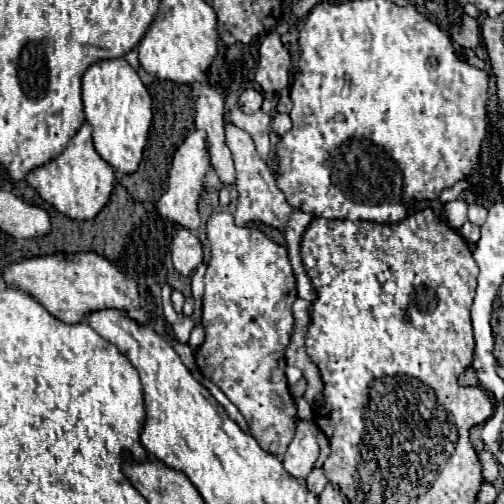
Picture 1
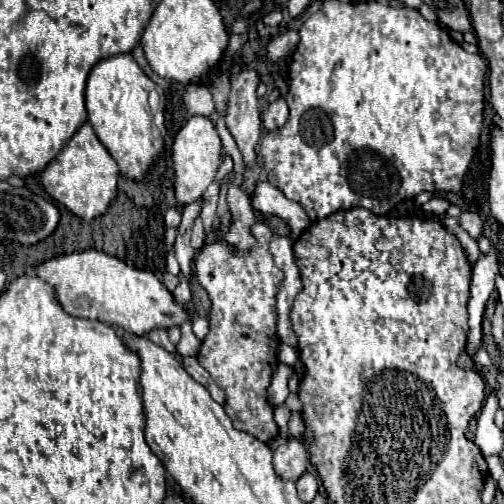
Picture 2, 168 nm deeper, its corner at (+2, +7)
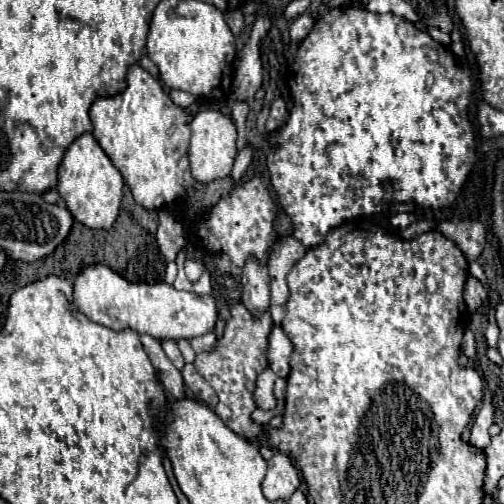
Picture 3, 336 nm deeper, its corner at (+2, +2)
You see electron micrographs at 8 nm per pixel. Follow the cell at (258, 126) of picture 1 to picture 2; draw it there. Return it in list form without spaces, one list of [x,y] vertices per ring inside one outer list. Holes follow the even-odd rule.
[[[189,84],[183,92],[183,100],[189,114],[209,116],[215,109],[212,94],[202,84]]]

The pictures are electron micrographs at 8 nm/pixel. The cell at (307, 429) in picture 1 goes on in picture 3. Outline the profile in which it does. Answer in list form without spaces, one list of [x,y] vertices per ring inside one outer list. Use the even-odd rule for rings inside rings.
[[[275,453],[267,461],[267,473],[261,483],[261,489],[269,501],[277,501],[277,499],[287,501],[291,493],[297,491],[299,483],[301,483],[299,473],[287,455]]]

